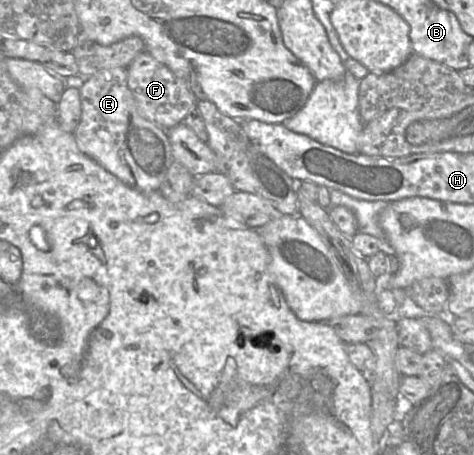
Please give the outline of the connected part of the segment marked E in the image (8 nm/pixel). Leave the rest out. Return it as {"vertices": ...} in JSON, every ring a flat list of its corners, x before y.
{"vertices":[[127,68,100,71,86,78,79,90,82,114,80,123,74,132,78,148,124,184,144,192,160,190,168,169,174,161,168,131,147,120,139,113,134,96,128,87]]}

